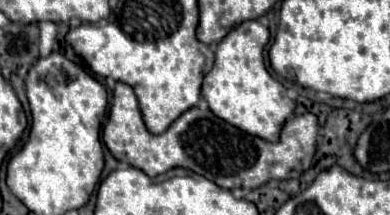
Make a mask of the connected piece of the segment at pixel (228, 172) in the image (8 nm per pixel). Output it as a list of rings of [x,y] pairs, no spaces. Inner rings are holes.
[[[117,83],[113,89],[109,119],[103,127],[103,141],[117,161],[125,161],[127,165],[141,169],[149,177],[161,175],[173,167],[185,167],[197,175],[211,179],[223,189],[257,189],[271,179],[281,181],[305,173],[317,147],[317,117],[313,113],[293,115],[287,120],[287,127],[283,129],[279,141],[269,143],[265,139],[239,131],[237,127],[215,117],[211,111],[191,107],[164,133],[155,135],[147,131],[141,119],[133,89],[125,83]]]

